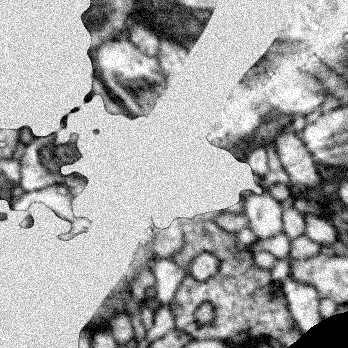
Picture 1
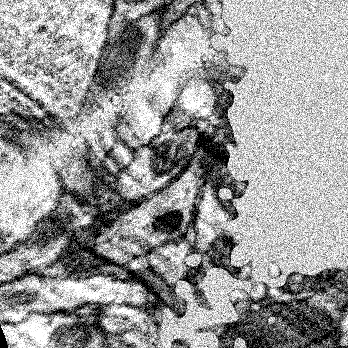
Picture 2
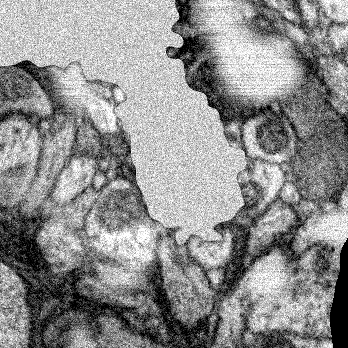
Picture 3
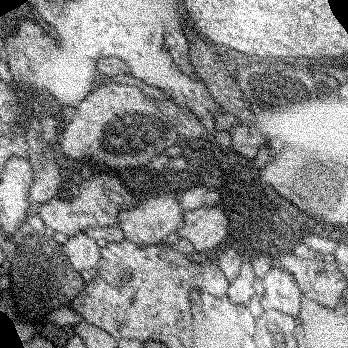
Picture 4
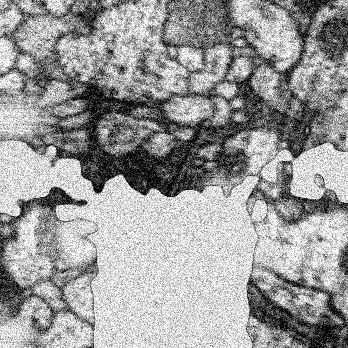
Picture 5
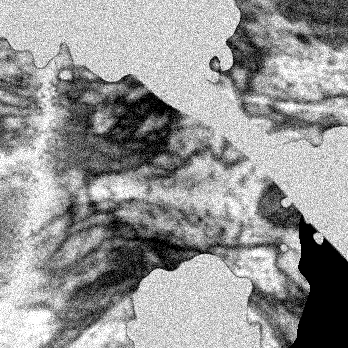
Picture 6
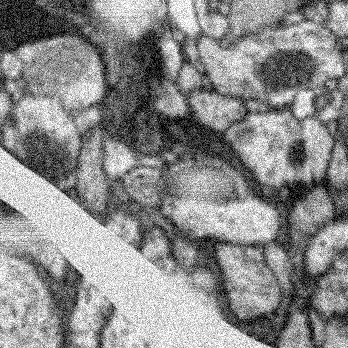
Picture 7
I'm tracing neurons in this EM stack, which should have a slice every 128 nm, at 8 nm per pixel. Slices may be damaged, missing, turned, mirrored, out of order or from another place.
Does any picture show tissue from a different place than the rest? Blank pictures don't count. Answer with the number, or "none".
none

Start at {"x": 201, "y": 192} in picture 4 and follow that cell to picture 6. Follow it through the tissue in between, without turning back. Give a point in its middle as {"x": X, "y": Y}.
{"x": 103, "y": 120}

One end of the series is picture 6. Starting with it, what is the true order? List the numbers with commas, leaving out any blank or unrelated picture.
6, 5, 4, 7, 3, 2, 1

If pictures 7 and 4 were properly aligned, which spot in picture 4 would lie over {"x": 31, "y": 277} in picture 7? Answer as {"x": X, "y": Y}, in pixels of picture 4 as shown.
{"x": 242, "y": 46}

